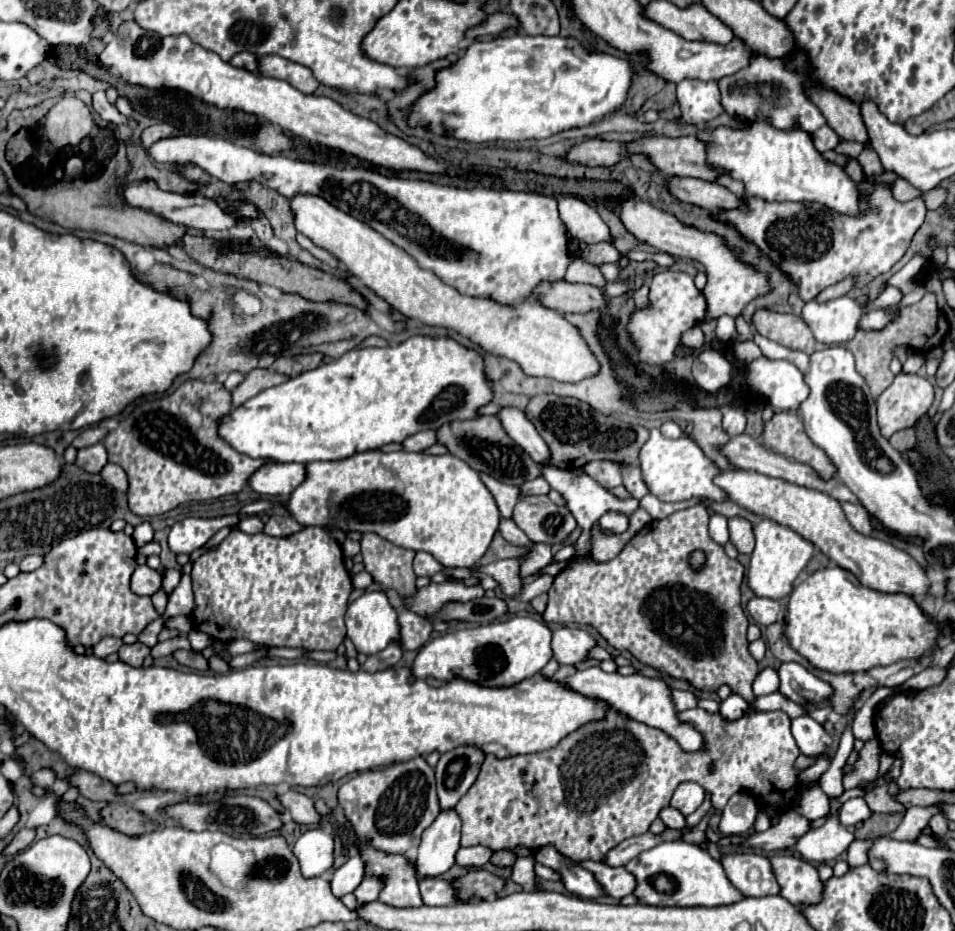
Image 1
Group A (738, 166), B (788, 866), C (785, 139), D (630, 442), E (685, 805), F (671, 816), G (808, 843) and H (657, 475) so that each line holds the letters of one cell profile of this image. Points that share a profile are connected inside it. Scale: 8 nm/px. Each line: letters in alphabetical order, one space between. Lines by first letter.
A C
B
D
E
F
G
H

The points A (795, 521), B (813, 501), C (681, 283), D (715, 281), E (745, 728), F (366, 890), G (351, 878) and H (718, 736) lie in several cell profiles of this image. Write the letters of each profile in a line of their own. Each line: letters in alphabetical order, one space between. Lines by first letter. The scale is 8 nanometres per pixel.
A B
C
D
E H
F
G

